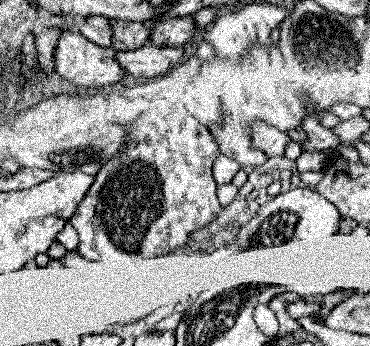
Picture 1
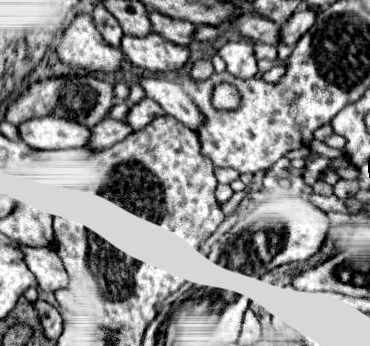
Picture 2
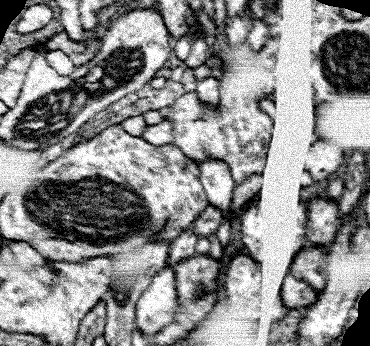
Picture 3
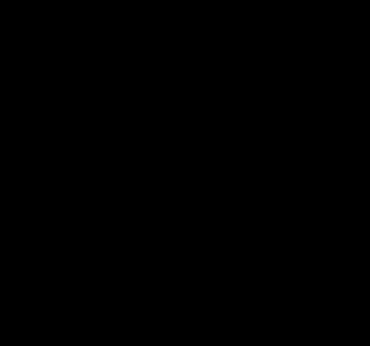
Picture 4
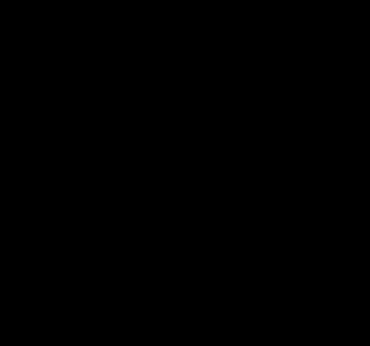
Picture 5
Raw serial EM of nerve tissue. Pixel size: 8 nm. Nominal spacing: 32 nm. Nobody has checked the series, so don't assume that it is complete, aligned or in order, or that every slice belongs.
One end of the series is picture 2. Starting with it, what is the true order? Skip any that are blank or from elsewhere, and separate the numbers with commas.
2, 3, 1

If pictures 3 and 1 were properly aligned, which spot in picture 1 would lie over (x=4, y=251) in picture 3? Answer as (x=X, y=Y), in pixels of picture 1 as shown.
(x=63, y=256)

